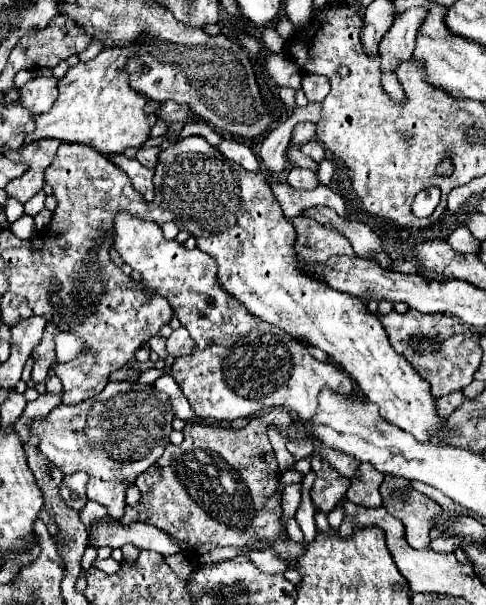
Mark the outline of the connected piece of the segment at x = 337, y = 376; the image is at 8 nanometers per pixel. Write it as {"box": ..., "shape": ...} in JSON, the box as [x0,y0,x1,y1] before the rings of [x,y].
{"box":[116,212,354,422],"shape":[[[128,212],[116,216],[116,244],[122,260],[142,276],[150,294],[160,294],[172,306],[176,318],[190,332],[196,354],[176,358],[170,376],[178,382],[192,410],[200,418],[236,420],[266,406],[288,406],[302,422],[310,422],[324,386],[350,394],[354,382],[338,366],[318,362],[304,344],[278,326],[254,318],[232,294],[226,294],[216,278],[216,262],[206,252],[188,250],[178,240],[166,240],[154,222],[144,222]]]}

